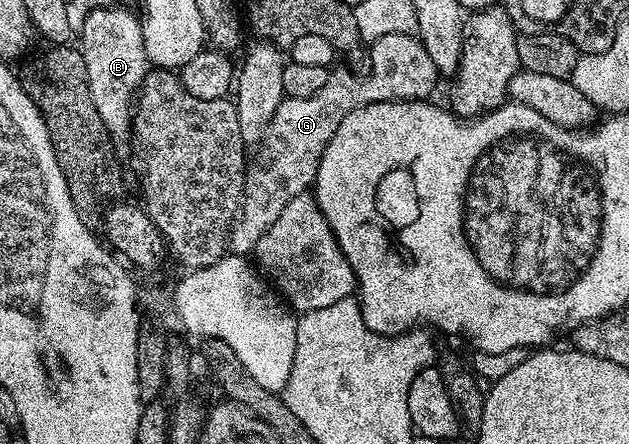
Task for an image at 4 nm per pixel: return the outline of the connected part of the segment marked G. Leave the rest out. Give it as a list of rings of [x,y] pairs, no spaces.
[[[410,33],[382,35],[376,41],[371,42],[366,49],[366,64],[359,71],[353,71],[344,63],[338,65],[329,68],[326,84],[323,85],[322,91],[318,91],[318,95],[310,95],[310,99],[285,97],[278,103],[277,110],[274,111],[273,118],[270,119],[265,129],[264,137],[255,146],[256,165],[249,164],[244,174],[244,187],[242,200],[238,205],[238,216],[230,226],[230,249],[233,254],[251,254],[256,244],[262,239],[264,232],[274,223],[274,219],[282,215],[282,207],[286,207],[290,199],[305,192],[315,182],[324,148],[330,143],[334,131],[338,131],[342,119],[350,115],[350,111],[370,103],[431,98],[430,95],[435,91],[436,80],[438,80],[434,59],[430,59],[419,36]]]

